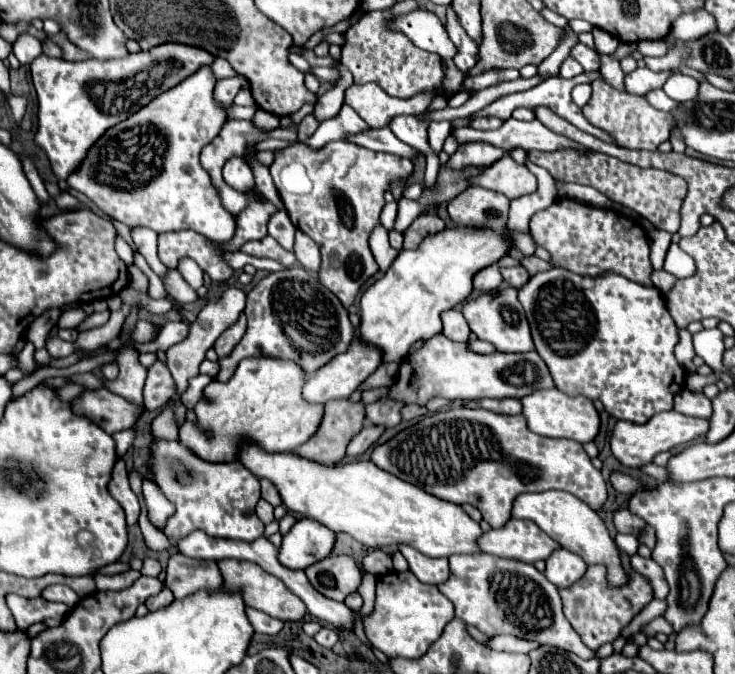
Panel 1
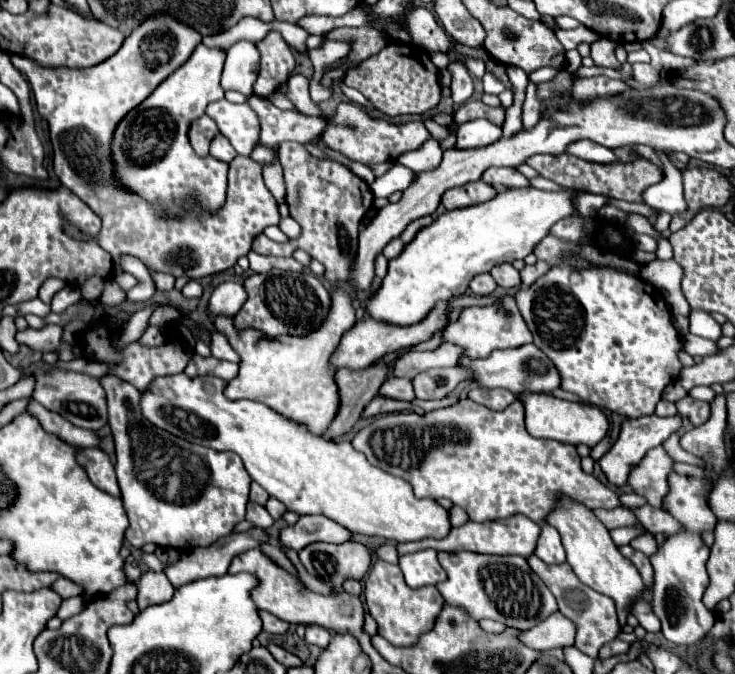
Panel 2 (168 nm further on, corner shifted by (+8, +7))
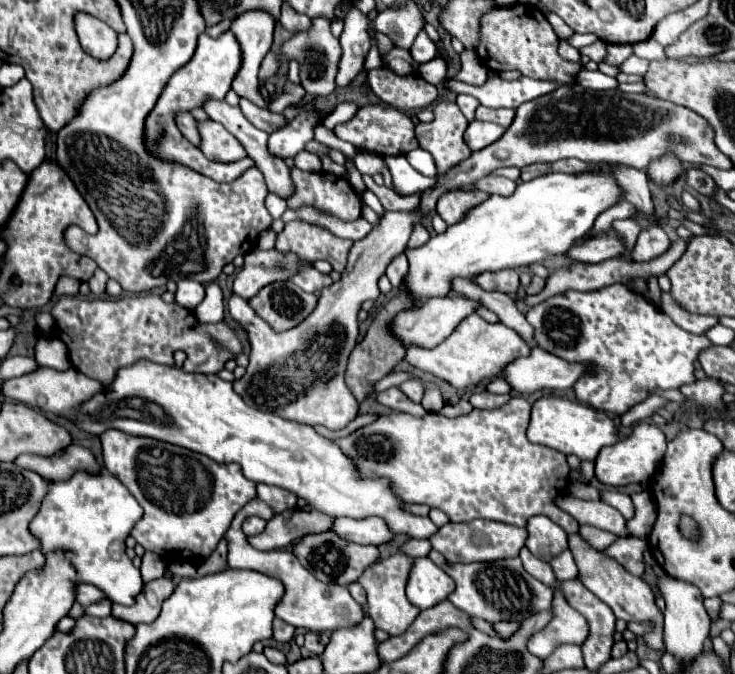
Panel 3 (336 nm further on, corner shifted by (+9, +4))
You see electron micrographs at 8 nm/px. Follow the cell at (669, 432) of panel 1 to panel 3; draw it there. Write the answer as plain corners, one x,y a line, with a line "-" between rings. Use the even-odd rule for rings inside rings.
639,423
633,427
633,431
627,437
599,451
595,459
595,477
603,485
611,485
611,487
623,487
629,483
647,483
655,473
657,463
663,459
665,447
667,447
665,433
657,425

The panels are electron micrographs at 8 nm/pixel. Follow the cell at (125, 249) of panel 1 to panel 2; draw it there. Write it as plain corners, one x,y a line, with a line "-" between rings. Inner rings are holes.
130,256
124,258
122,262
124,262
122,268
126,272
130,272
138,280
138,284
128,292
128,300
134,300
134,302
146,302
146,300
150,300
152,294
154,294
154,290
156,290
156,284
154,284
154,278
148,272
148,268
142,266
138,260
134,260

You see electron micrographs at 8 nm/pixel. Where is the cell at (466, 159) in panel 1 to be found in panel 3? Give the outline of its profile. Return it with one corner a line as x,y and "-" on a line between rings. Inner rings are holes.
471,121
465,131
465,143
471,151
479,151
491,143
495,143
505,133
503,127
497,127
495,123
483,123
483,121

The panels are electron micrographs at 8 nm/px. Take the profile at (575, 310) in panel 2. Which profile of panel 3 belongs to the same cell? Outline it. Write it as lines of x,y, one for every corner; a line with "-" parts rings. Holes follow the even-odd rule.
619,283
597,291
569,289
531,307
525,317
535,329
535,343
541,349
569,363
585,363
589,367
589,371
585,371
585,375
581,375
581,379
573,385
575,399
585,405
591,405
593,409
615,413
619,417
625,415
633,405
653,395
655,389
679,389
685,383
693,383
693,365
697,353
711,345
705,335
693,335
683,331
659,307
649,303
645,295
635,293

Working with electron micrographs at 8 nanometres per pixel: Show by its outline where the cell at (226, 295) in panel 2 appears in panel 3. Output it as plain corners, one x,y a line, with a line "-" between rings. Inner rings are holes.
253,249
245,255
245,265
235,277
233,293
249,301
261,287
275,281
287,281
297,271
297,263
301,263
301,259
295,259
295,255
281,255
275,249

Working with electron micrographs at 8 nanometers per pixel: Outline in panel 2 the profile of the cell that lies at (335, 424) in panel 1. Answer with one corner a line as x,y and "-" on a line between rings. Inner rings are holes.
378,360
360,372
348,372
340,368
336,372
336,382
340,388
340,412
326,432
326,438
336,438
346,434
360,418
364,406
378,394
378,388
388,376
388,364

